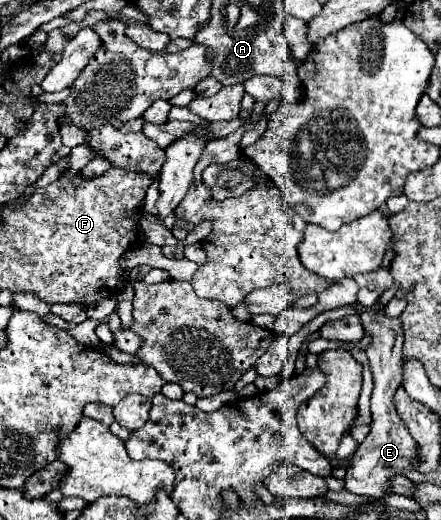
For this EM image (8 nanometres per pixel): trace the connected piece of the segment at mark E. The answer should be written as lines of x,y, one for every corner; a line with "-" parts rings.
362,312
360,316
366,334
370,336
370,344
366,355
370,360
370,370
374,374
374,392
370,400
372,408
372,426
364,444
360,444
358,452
348,464
344,476
344,490
352,494
364,496
386,496
388,480
394,474
400,474
406,468
414,468
412,460
416,458
416,442
406,430
404,422
398,418
394,408
394,392
402,384
402,347
404,334
400,318
388,318
384,312

